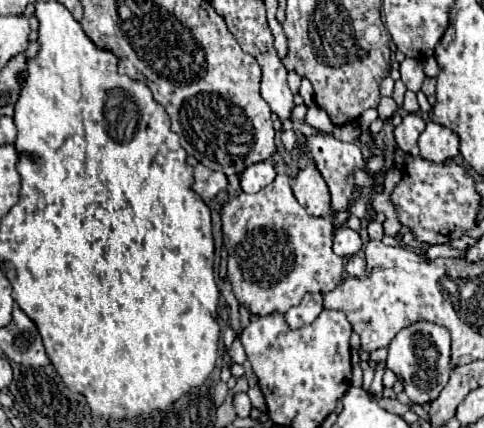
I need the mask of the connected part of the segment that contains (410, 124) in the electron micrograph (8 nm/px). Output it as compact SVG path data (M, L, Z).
M406 114L402 124L398 124L394 128L394 138L396 138L398 148L410 156L418 156L420 152L418 152L416 140L418 140L420 132L424 130L424 126L426 126L426 122L418 114Z

